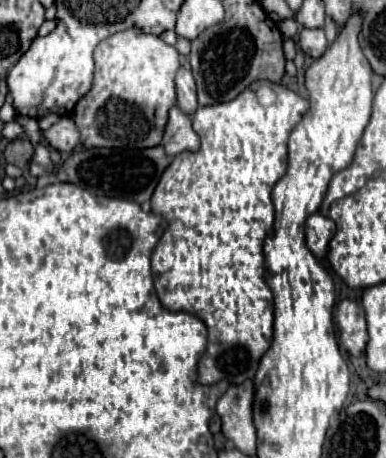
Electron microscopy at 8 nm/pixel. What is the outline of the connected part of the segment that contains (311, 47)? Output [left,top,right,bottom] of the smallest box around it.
[300,29,328,59]

